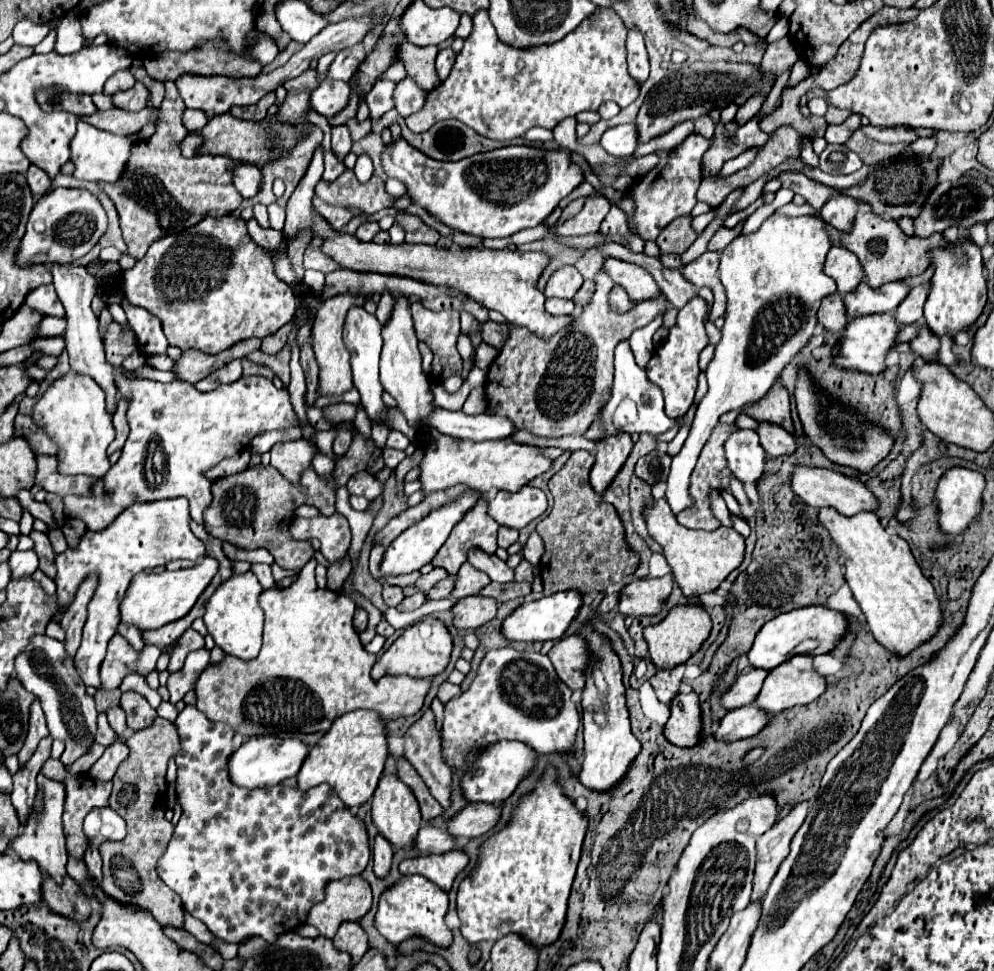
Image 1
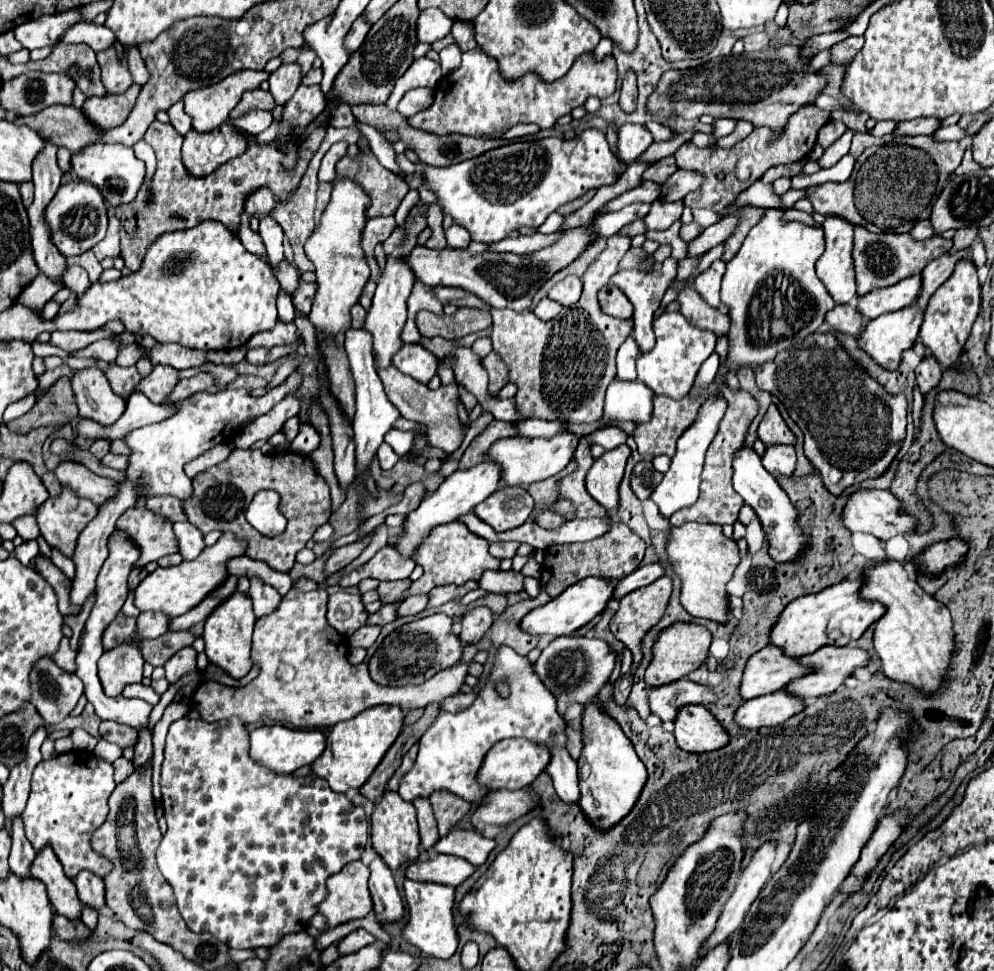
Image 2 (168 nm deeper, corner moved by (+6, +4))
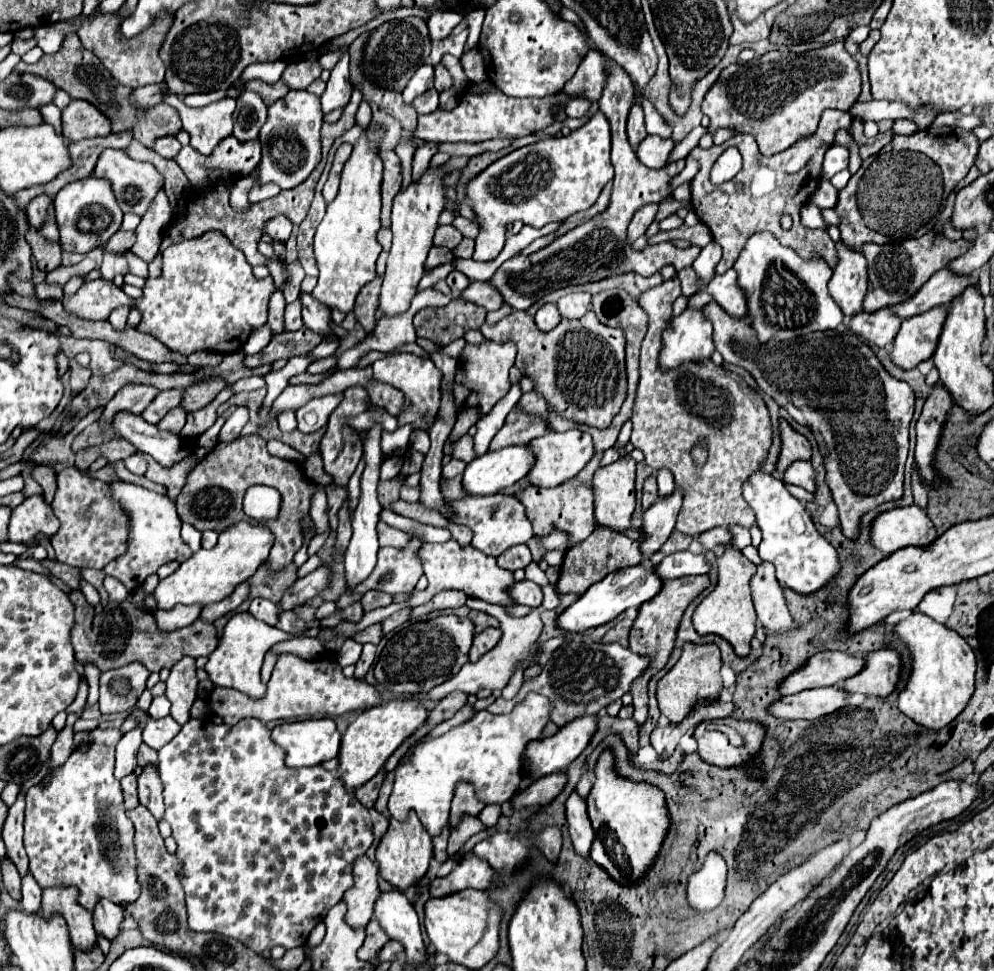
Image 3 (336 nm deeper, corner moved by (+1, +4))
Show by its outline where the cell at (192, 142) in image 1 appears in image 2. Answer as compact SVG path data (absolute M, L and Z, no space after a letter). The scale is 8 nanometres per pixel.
M220 125L214 133L188 131L182 147L182 161L192 177L206 177L216 167L240 157L248 147L248 135Z

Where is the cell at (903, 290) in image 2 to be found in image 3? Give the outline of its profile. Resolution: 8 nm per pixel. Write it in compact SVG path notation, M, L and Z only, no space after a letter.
M941 269L931 275L931 279L919 289L919 293L915 293L915 297L911 297L911 301L903 301L899 305L889 305L889 309L891 309L891 313L895 313L901 319L913 317L913 315L925 313L933 307L947 305L967 285L977 285L977 277L975 275L957 277L949 269Z

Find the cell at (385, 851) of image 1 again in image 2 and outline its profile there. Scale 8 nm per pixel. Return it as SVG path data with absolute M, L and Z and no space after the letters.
M378 857L370 863L370 895L378 923L396 923L404 917L404 901L396 889L392 871Z

